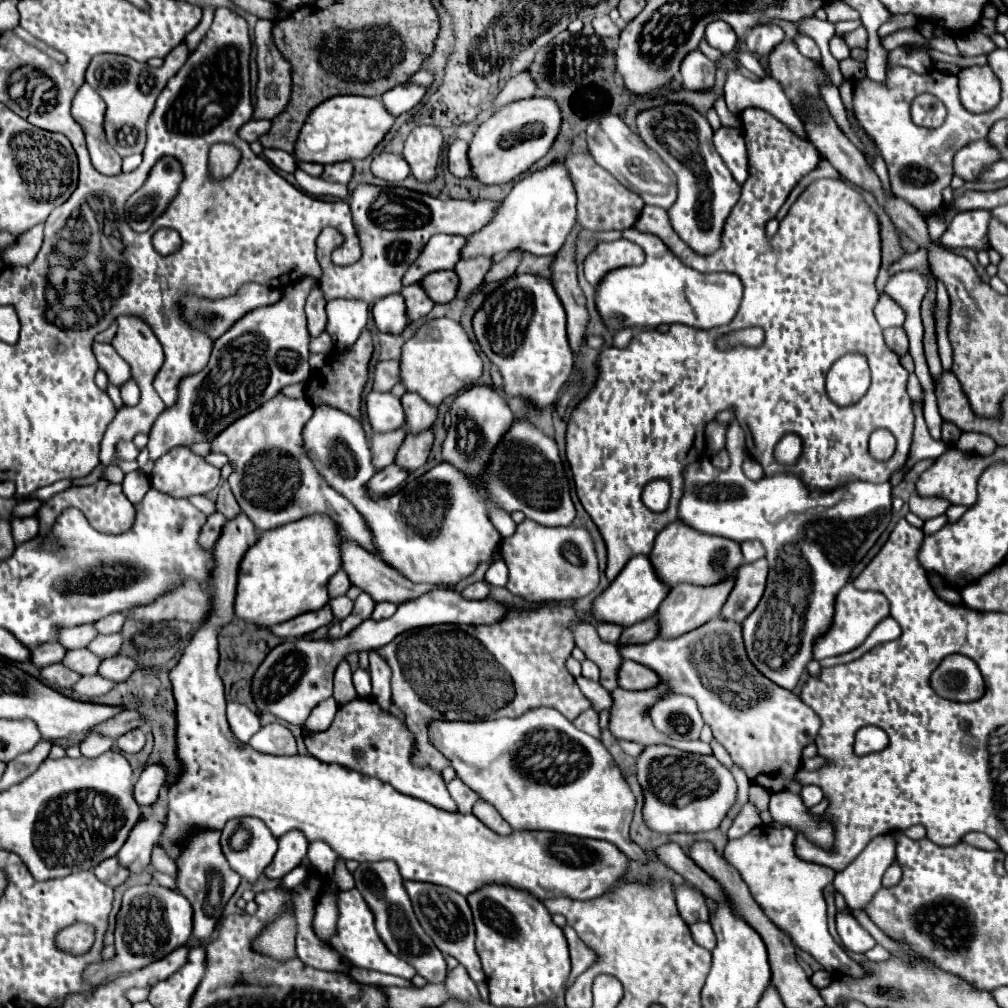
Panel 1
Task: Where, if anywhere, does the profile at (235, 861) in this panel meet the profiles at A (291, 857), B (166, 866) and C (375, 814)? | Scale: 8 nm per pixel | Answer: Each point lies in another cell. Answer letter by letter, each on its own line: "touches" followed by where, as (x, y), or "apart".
A: touches (273, 856)
B: apart
C: touches (255, 817)

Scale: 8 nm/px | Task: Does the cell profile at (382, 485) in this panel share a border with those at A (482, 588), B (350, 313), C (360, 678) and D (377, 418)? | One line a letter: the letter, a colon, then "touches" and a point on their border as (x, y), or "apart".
A: apart
B: apart
C: apart
D: apart

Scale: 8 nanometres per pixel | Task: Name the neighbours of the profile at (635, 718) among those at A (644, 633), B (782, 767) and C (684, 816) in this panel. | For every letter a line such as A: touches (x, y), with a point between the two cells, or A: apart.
A: apart
B: touches (668, 686)
C: touches (678, 748)

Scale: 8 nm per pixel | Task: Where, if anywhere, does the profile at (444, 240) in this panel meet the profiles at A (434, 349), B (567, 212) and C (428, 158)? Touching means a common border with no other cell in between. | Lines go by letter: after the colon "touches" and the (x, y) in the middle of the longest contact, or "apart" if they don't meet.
A: apart
B: touches (463, 248)
C: apart

